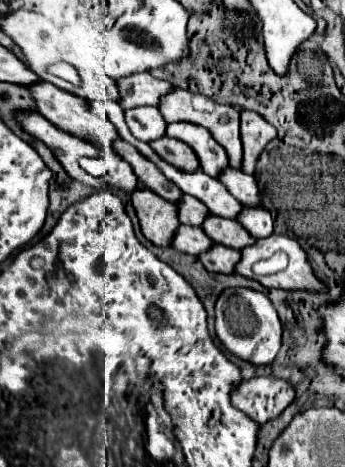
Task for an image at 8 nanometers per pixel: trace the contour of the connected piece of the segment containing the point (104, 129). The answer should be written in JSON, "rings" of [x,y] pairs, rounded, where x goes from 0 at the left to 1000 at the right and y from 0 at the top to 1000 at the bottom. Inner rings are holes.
{"rings":[[[107,176],[107,180],[96,180],[84,193],[90,193],[90,201],[96,201],[101,218],[107,218],[107,236],[119,240],[119,248],[125,248],[130,257],[142,257],[159,274],[188,278],[194,287],[223,291],[223,296],[235,296],[235,300],[246,300],[246,304],[281,308],[281,313],[293,313],[293,317],[322,317],[328,304],[345,300],[345,287],[339,287],[328,261],[316,257],[316,248],[281,253],[281,248],[264,240],[264,231],[252,227],[246,214],[235,214],[235,210],[200,201],[200,197],[183,197],[183,193],[159,188],[154,180],[136,180],[136,176]]]}

